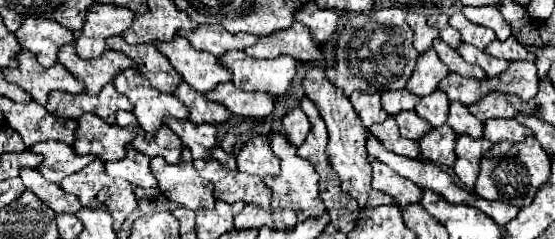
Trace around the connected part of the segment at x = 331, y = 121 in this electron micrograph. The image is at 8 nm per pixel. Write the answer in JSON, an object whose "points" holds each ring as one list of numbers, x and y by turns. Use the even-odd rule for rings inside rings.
{"points":[[309,68,303,80,303,88,305,88,305,96,319,108,327,130,329,130,329,144,327,144,327,156,329,156,329,164,333,166,333,170,337,172,339,180,341,180,341,188,351,194,351,198,355,198,359,202,361,208,375,208,381,204,397,204,395,198,373,190,371,188,371,164,369,164,369,154,367,154,367,136,365,136,365,128,359,122,359,116,355,114,355,108,351,106,349,98,343,94,343,90,339,90,337,86,333,86,325,72,321,68]]}

